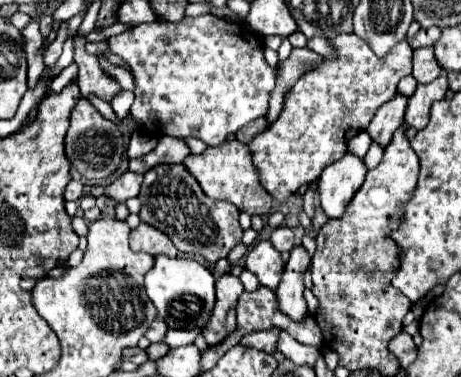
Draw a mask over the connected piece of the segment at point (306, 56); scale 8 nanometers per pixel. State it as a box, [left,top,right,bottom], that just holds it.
[269,46,323,124]

